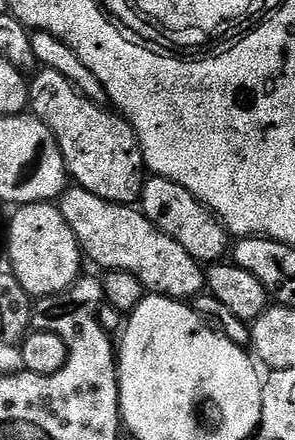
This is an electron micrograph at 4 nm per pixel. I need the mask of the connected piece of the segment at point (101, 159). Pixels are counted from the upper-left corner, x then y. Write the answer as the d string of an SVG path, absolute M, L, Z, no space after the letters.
M44 67L30 76L29 79L29 111L30 114L37 116L42 123L53 133L53 137L57 141L57 145L61 149L61 157L65 161L67 166L68 176L78 186L89 189L89 193L97 193L97 197L105 197L105 201L113 201L114 203L126 203L128 205L135 205L139 202L139 194L143 191L143 185L145 182L145 168L143 166L143 154L139 148L139 138L135 136L135 131L131 128L130 123L123 118L122 115L116 113L114 110L106 111L108 108L102 103L94 103L89 101L89 97L85 97L79 90L75 88L75 84L71 80L61 77L61 73L53 73L53 69Z

